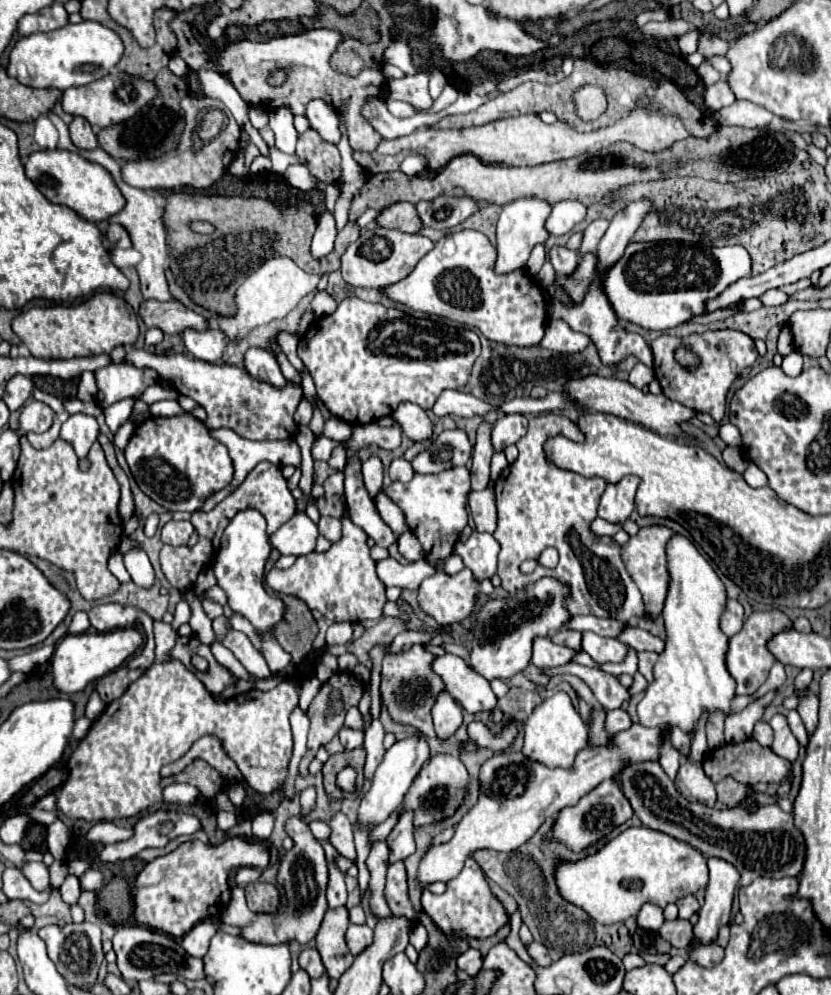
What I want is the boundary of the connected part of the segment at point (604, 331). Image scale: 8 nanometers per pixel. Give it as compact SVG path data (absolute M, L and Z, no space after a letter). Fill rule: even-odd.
M593 286L593 290L589 290L589 294L585 296L585 302L581 306L573 306L567 308L565 304L553 300L547 306L547 316L551 320L563 320L569 324L571 330L583 332L587 336L591 336L593 344L599 350L599 356L603 360L603 364L619 364L625 356L633 354L637 358L641 358L641 362L646 366L653 367L653 354L650 346L647 344L639 334L629 334L621 322L617 320L617 316L613 314L613 308L609 306L609 300L605 298L605 294L601 294L601 286Z

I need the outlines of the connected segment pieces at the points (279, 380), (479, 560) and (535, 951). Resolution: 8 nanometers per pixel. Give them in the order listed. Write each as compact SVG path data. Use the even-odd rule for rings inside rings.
M249 348L245 352L245 368L253 378L261 382L269 382L273 386L285 386L285 378L279 370L275 356L265 348Z
M477 532L467 538L467 542L457 542L455 554L459 554L467 568L473 570L475 578L481 582L485 578L491 578L497 572L497 554L499 554L499 542L493 534Z
M531 942L527 950L529 950L531 958L533 958L539 966L549 966L549 964L551 964L551 956L549 956L549 952L547 952L547 948L545 948L543 944L539 944L539 942Z

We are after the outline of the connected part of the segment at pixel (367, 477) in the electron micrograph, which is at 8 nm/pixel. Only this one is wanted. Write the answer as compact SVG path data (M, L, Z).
M371 456L363 462L363 480L365 488L369 490L371 496L375 496L381 490L383 484L383 462L379 456Z

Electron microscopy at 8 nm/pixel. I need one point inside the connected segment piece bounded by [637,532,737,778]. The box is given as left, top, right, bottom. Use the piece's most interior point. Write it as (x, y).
(691, 677)

